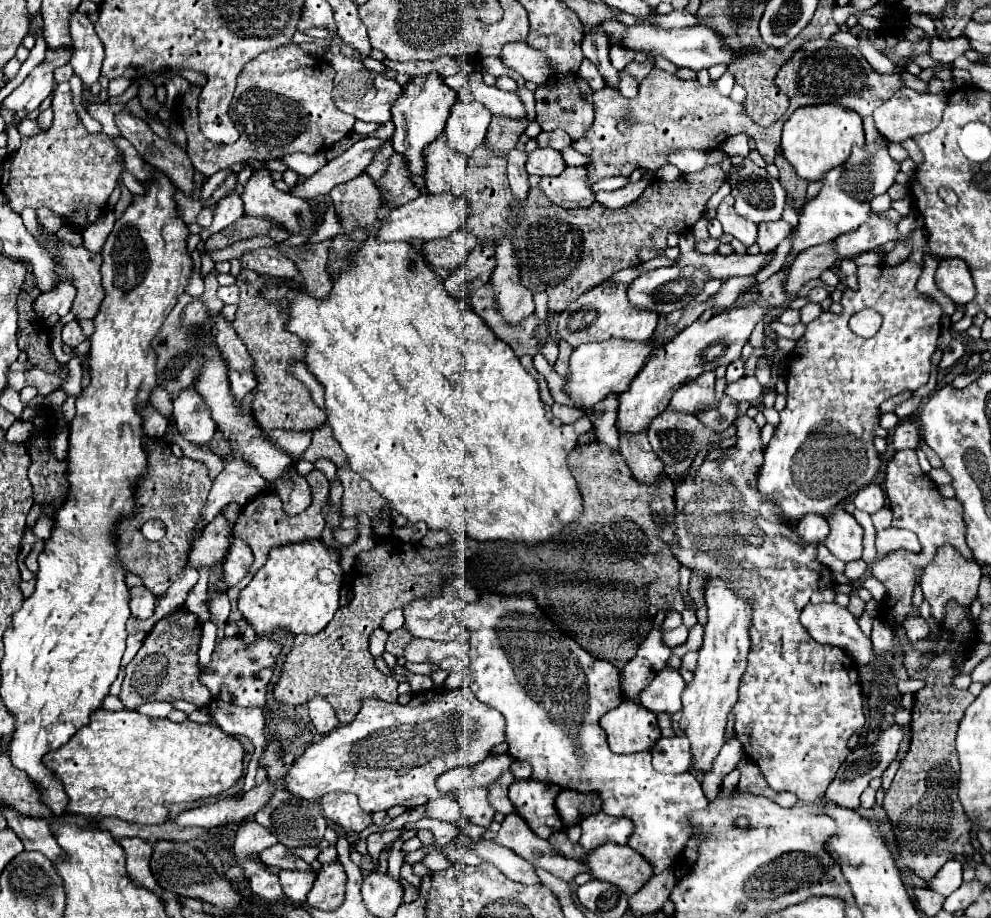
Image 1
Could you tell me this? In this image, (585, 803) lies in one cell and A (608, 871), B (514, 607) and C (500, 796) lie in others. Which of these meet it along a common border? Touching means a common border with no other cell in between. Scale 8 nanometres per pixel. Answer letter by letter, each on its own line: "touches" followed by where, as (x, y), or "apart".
A: apart
B: touches (587, 792)
C: apart

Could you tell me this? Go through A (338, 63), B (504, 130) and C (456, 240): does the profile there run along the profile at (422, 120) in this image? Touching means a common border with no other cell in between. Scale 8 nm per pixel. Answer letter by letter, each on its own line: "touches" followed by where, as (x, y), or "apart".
A: touches (393, 101)
B: apart
C: apart

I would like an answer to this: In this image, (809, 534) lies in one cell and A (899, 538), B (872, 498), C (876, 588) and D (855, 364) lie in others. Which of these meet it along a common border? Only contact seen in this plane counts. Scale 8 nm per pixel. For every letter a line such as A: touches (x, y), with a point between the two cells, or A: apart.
A: apart
B: apart
C: apart
D: touches (808, 513)

